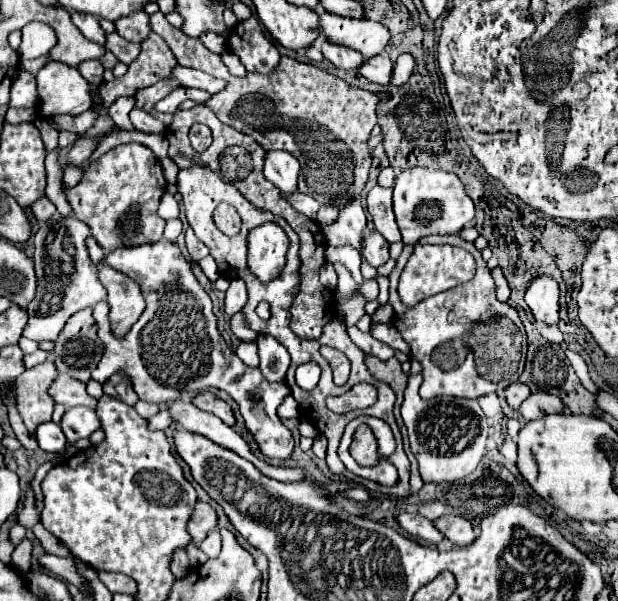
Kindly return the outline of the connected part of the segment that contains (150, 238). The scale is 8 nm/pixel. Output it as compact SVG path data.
M126 143L110 149L92 163L80 183L66 195L74 217L90 227L98 245L104 251L114 251L116 247L138 247L160 241L166 221L160 219L156 211L164 187L162 165L154 153L140 143Z

